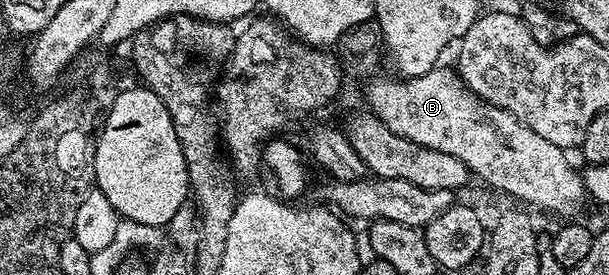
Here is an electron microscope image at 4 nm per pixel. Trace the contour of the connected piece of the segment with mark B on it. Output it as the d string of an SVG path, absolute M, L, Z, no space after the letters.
M437 66L421 76L409 76L400 80L376 80L368 88L368 104L373 116L377 116L394 134L402 134L402 138L410 138L424 147L438 150L445 154L452 154L459 161L464 162L473 177L481 176L492 188L513 196L516 200L525 200L544 212L553 212L560 218L576 218L580 207L586 199L584 177L579 171L572 169L567 160L565 149L554 146L554 142L546 142L539 134L534 134L514 114L502 110L498 106L488 104L485 100L475 96L464 85L459 71L452 72L445 66Z

